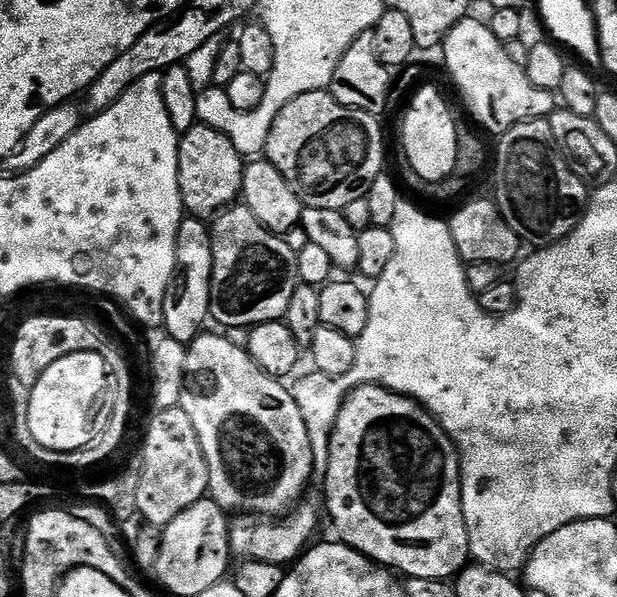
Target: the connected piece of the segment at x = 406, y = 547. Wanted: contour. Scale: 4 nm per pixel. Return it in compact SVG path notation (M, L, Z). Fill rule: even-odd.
M358 386L338 412L338 420L330 436L328 449L328 471L322 475L324 482L324 498L328 501L326 514L332 517L332 526L337 530L339 541L345 542L350 548L362 552L373 562L380 563L389 571L401 570L404 578L421 578L422 580L452 580L469 565L468 533L466 520L462 512L462 488L460 487L460 455L456 445L448 439L448 434L441 428L433 414L428 413L415 398L407 398L405 394L396 394L385 386Z

